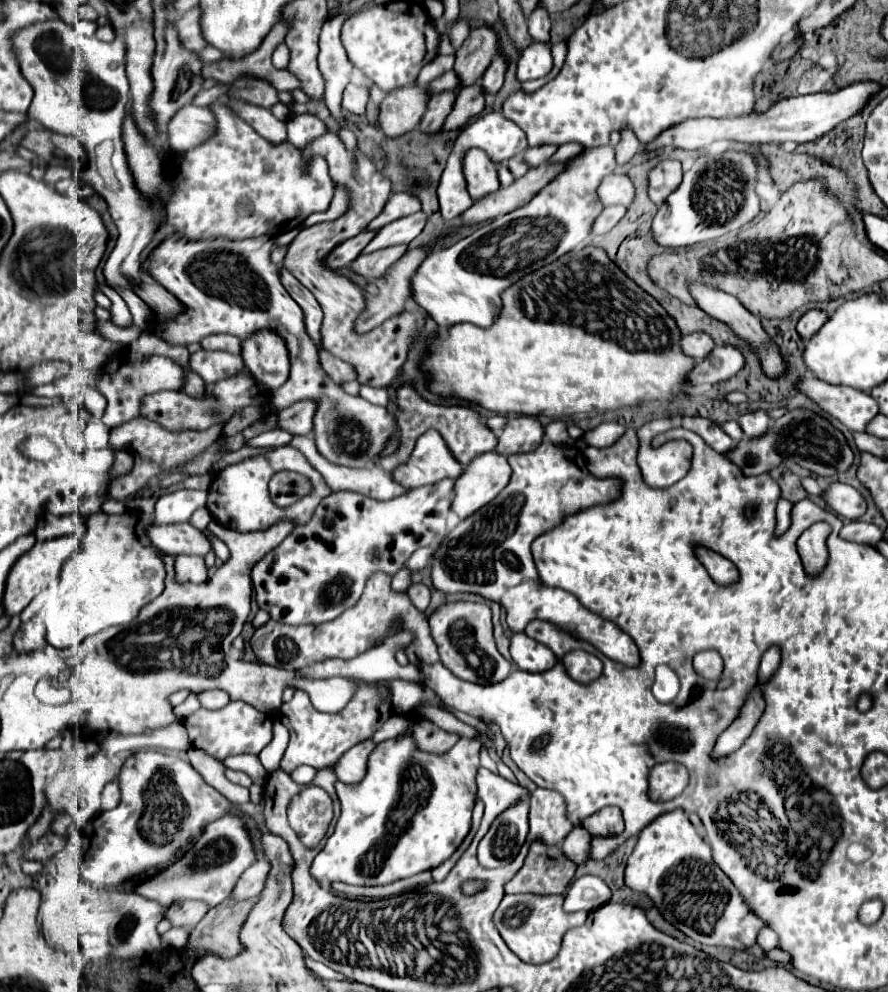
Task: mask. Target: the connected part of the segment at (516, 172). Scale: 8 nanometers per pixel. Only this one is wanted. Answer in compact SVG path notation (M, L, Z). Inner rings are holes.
M511 157L509 161L507 161L507 167L509 167L509 171L513 173L513 177L523 177L525 173L527 173L527 163L523 163L523 159L521 157Z

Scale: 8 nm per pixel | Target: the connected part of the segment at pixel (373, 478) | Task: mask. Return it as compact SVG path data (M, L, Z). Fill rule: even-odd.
M295 435L291 445L297 447L311 461L311 465L317 471L321 471L321 475L325 477L327 485L333 491L341 491L341 489L357 491L361 495L369 495L369 497L381 499L381 501L387 501L387 499L393 499L393 497L405 493L405 489L401 485L397 485L391 479L391 475L377 465L369 465L363 469L349 469L349 467L329 463L325 457L319 455L315 441L311 441L309 437L303 437L303 435Z

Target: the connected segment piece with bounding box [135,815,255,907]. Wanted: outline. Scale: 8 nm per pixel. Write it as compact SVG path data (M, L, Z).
M223 815L221 819L215 819L213 823L209 823L209 827L205 827L203 835L195 841L195 845L177 859L177 863L171 863L167 869L157 871L157 875L149 875L149 879L141 879L135 887L135 893L157 901L163 907L171 907L179 901L187 901L187 899L199 899L205 901L209 907L219 905L221 901L225 901L235 885L235 881L239 879L239 875L255 861L255 853L253 853L253 843L245 831L245 825L239 817L235 815Z

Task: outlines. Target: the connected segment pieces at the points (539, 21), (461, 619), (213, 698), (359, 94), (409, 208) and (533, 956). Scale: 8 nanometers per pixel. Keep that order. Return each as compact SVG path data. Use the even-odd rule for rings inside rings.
M537 7L531 17L529 17L529 33L535 41L543 41L543 43L549 43L549 15L547 11L543 11L541 7Z
M449 603L439 607L431 619L431 637L437 643L441 663L455 675L471 683L497 683L511 673L511 663L503 659L493 641L491 609L483 603Z
M221 689L199 693L199 699L201 699L201 705L205 709L221 709L221 707L225 707L231 701L229 695L225 691L221 691Z
M347 85L341 101L343 113L353 113L353 115L363 115L365 107L369 101L369 89L357 87L357 85Z
M395 193L385 203L381 215L377 215L377 219L373 219L373 223L369 223L367 231L377 231L379 227L391 223L393 219L401 219L401 217L417 213L417 211L421 211L421 203L419 203L419 199L415 199L415 195Z
M513 893L513 895L505 895L495 911L495 927L499 929L503 941L525 963L551 961L561 947L563 933L571 927L583 925L585 919L587 919L587 911L577 911L577 913L563 911L563 895Z

